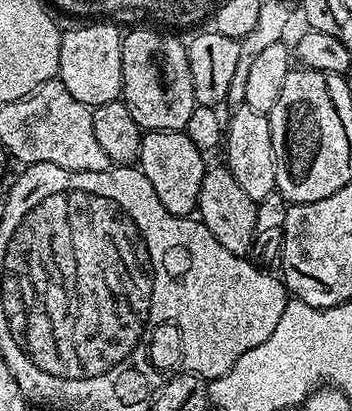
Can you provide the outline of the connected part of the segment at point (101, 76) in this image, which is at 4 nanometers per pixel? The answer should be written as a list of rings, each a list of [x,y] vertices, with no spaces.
[[[76,23],[73,29],[65,28],[60,35],[60,50],[58,51],[58,79],[78,99],[78,103],[95,107],[102,103],[121,100],[124,91],[122,79],[122,43],[121,30],[116,30],[115,24],[96,25],[100,23]]]

